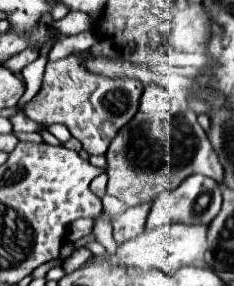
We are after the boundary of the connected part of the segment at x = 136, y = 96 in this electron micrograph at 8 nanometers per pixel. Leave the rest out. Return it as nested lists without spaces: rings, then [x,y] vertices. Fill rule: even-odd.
[[[64,57],[46,65],[42,89],[24,107],[24,113],[42,125],[64,123],[88,155],[104,155],[112,137],[116,137],[116,133],[136,115],[142,91],[144,87],[136,79],[100,77],[88,73],[78,57]]]

